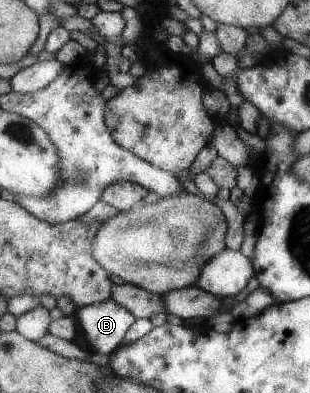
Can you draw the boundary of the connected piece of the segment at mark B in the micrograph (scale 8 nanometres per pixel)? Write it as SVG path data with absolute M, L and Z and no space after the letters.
M112 299L80 306L74 317L86 336L90 351L98 356L112 355L123 344L128 330L137 320L132 312Z

